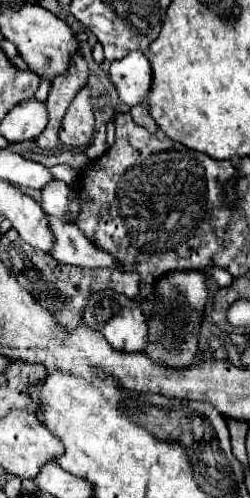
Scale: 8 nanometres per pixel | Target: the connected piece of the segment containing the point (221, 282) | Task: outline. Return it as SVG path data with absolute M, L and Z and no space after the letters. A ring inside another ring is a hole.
M207 267L203 273L207 279L213 279L219 287L229 287L233 281L233 277L225 269L219 269L219 267Z

